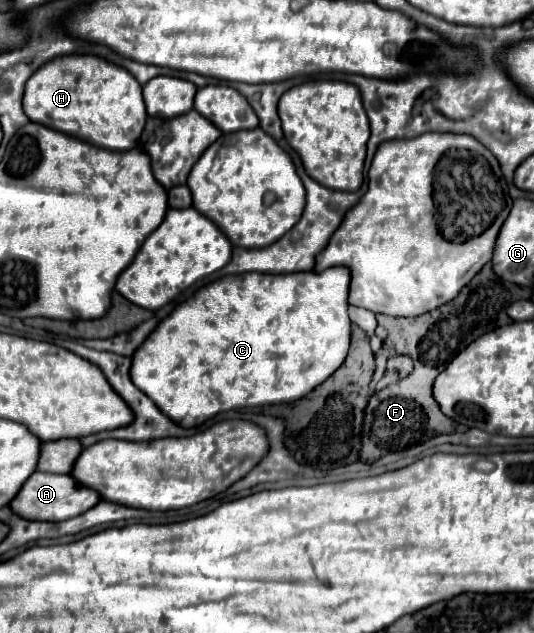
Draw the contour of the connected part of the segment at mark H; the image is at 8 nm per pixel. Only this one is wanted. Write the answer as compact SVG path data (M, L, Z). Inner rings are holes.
M93 54L57 56L41 66L25 86L23 110L29 120L53 130L83 138L107 150L131 150L143 132L147 112L141 98L141 84L123 70Z

